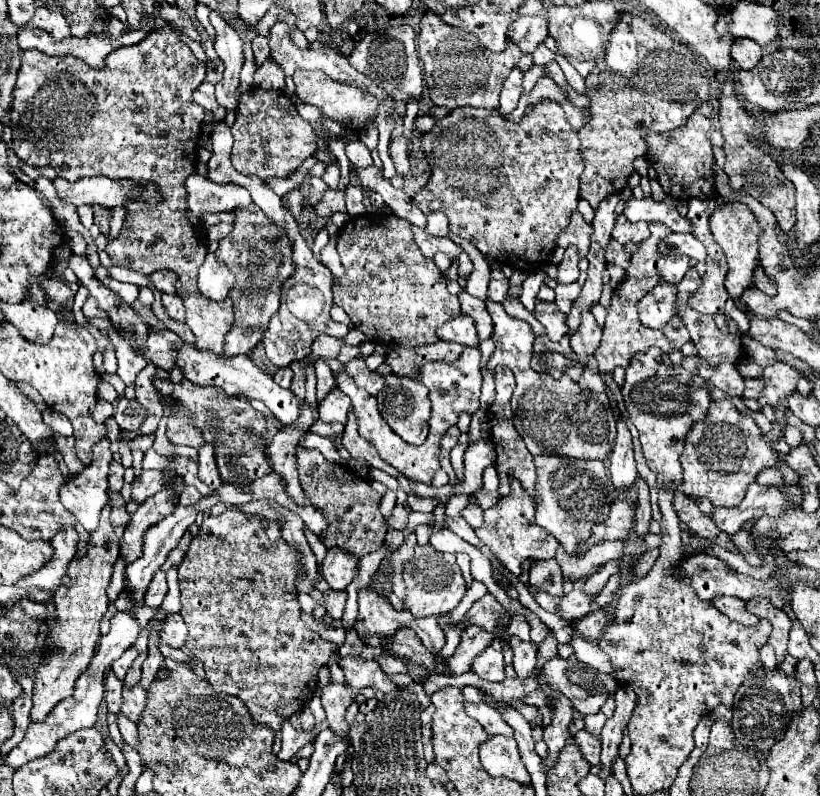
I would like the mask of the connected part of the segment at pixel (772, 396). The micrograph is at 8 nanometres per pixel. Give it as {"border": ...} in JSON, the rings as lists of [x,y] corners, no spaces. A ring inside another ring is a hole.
{"border":[[[777,362],[773,366],[765,366],[763,378],[765,378],[765,388],[761,390],[761,396],[757,402],[761,406],[765,404],[777,406],[779,402],[787,402],[787,398],[795,392],[801,374],[795,368]]]}

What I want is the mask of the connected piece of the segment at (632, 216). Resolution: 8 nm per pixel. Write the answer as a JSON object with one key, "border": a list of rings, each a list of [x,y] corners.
{"border":[[[651,196],[643,198],[643,200],[629,198],[629,204],[625,208],[625,216],[631,222],[641,222],[641,220],[643,222],[651,222],[651,220],[663,222],[671,228],[671,232],[689,232],[689,234],[693,232],[693,224],[687,216],[681,216],[677,212],[677,208],[665,206],[665,200],[657,202]]]}

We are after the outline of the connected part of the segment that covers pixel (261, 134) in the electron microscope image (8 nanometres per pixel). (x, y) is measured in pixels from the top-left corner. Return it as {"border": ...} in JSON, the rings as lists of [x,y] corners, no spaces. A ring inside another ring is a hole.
{"border":[[[263,90],[259,98],[253,98],[249,92],[243,96],[241,108],[237,110],[237,120],[233,124],[233,138],[233,166],[239,166],[243,174],[257,174],[263,180],[275,176],[283,178],[287,172],[293,172],[305,158],[315,154],[315,136],[311,132],[311,124],[301,118],[291,98],[279,90]]]}

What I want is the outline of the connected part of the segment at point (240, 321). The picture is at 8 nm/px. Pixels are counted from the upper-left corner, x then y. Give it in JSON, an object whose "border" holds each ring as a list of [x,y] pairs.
{"border":[[[257,206],[237,208],[233,212],[233,230],[219,240],[215,258],[221,260],[233,274],[235,286],[229,292],[235,310],[235,324],[225,340],[225,356],[247,354],[269,326],[271,316],[279,310],[281,284],[293,274],[293,242],[281,226],[271,222]]]}

